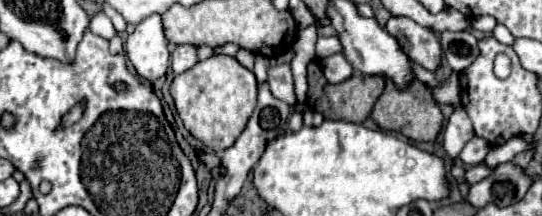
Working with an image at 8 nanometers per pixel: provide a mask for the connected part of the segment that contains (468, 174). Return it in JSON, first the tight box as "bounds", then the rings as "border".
{"bounds":[465,163,491,185],"border":[[[481,163],[481,165],[475,165],[475,167],[471,167],[471,169],[465,171],[465,183],[467,183],[467,185],[473,185],[473,183],[485,179],[489,173],[491,173],[491,169],[485,167],[483,163]]]}

